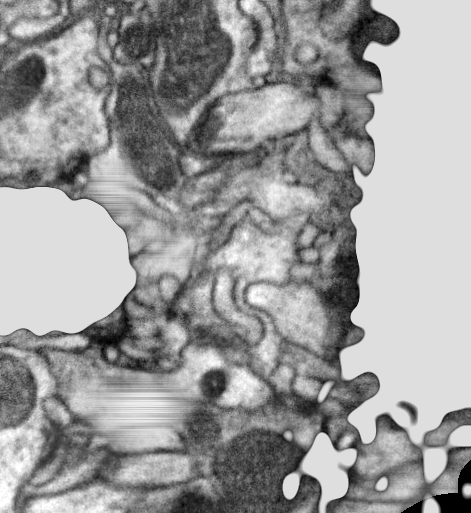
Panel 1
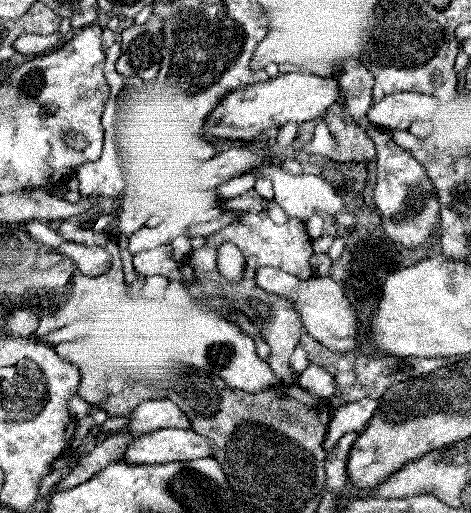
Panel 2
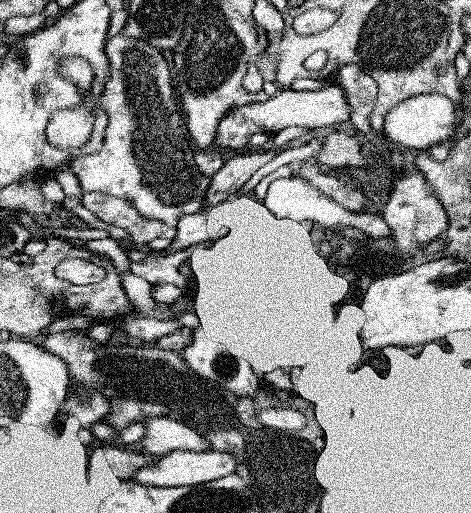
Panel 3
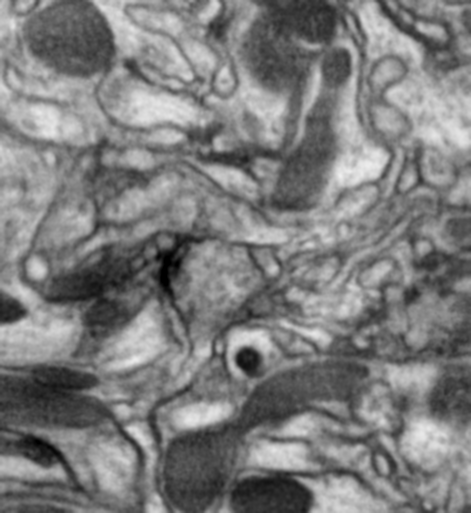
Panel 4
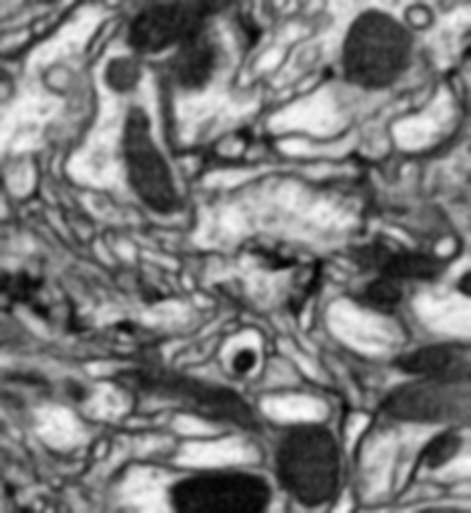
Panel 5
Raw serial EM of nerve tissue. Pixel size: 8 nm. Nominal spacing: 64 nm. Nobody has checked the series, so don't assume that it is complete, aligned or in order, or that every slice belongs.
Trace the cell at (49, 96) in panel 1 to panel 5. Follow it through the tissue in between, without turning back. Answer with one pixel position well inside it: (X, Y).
(34, 116)

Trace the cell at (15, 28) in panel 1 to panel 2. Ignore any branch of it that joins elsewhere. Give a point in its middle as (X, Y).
(28, 45)

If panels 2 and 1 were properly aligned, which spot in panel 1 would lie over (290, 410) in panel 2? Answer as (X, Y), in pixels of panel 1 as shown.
(284, 414)

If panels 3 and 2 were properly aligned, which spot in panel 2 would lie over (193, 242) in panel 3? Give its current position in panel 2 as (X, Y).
(189, 221)

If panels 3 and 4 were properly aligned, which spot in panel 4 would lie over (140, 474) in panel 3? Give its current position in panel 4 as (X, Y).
(334, 466)

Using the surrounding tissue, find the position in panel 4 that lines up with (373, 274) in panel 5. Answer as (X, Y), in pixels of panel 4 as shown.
(109, 292)

